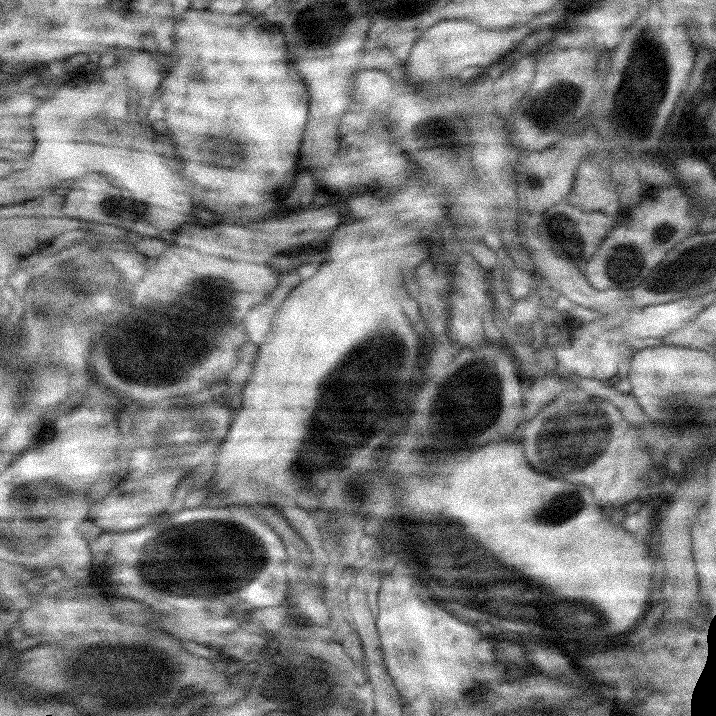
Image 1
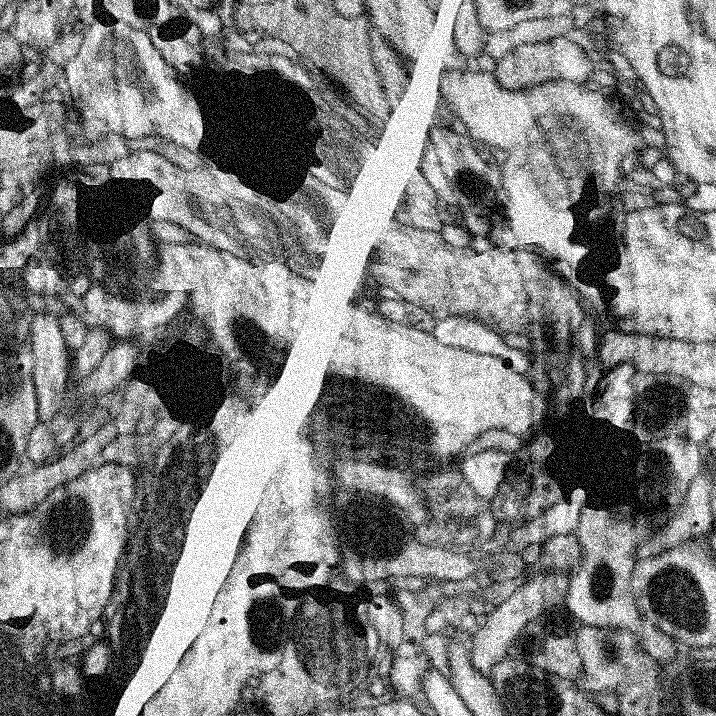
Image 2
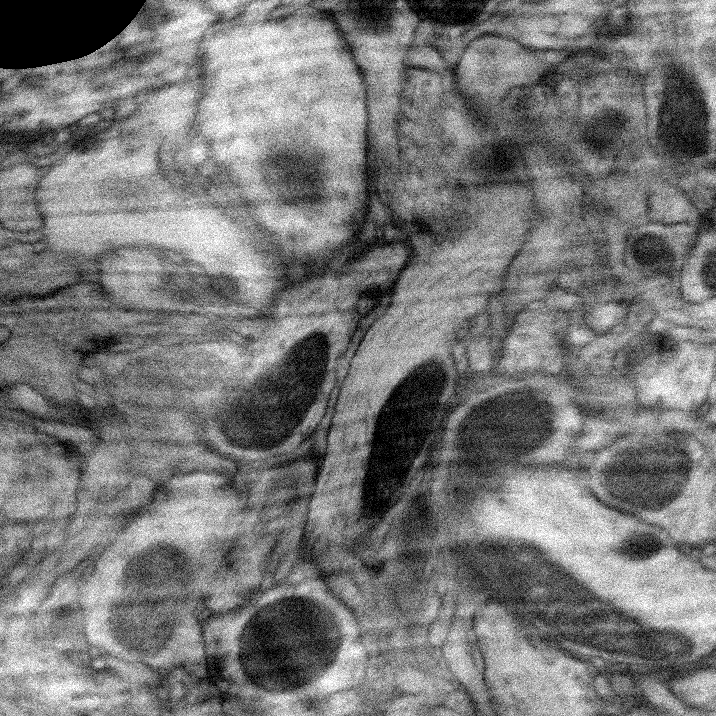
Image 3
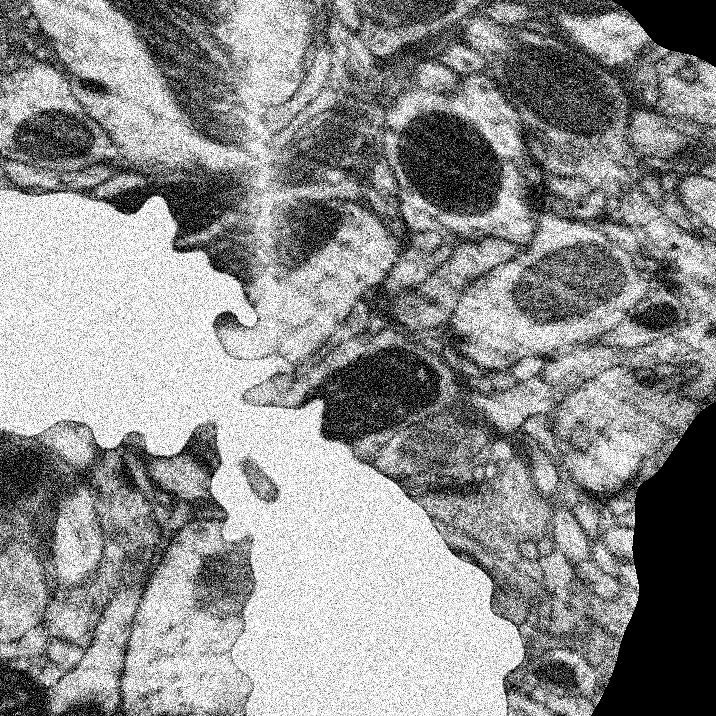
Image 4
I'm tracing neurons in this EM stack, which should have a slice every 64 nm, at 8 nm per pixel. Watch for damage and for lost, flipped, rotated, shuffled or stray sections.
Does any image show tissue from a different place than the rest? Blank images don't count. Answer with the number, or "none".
none

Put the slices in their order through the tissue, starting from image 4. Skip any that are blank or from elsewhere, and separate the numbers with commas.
4, 3, 1, 2

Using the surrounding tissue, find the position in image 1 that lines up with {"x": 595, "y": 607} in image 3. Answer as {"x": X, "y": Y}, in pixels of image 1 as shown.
{"x": 498, "y": 575}

